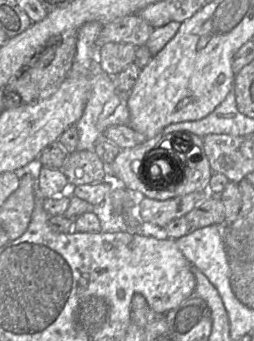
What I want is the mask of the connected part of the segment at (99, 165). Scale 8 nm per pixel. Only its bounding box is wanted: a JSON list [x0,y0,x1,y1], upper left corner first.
[60,150,107,186]

